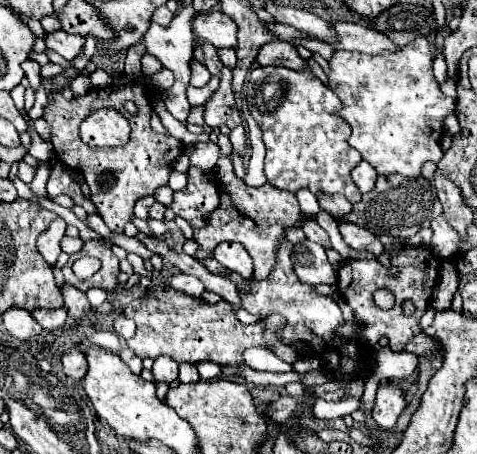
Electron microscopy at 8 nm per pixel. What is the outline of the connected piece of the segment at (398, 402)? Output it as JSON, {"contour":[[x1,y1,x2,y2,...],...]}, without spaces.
{"contour":[[387,382,387,384,381,384,377,390,377,400,375,400,371,416,381,430,391,430,395,428,397,418,405,406,407,404,405,404,403,390,397,384]]}

